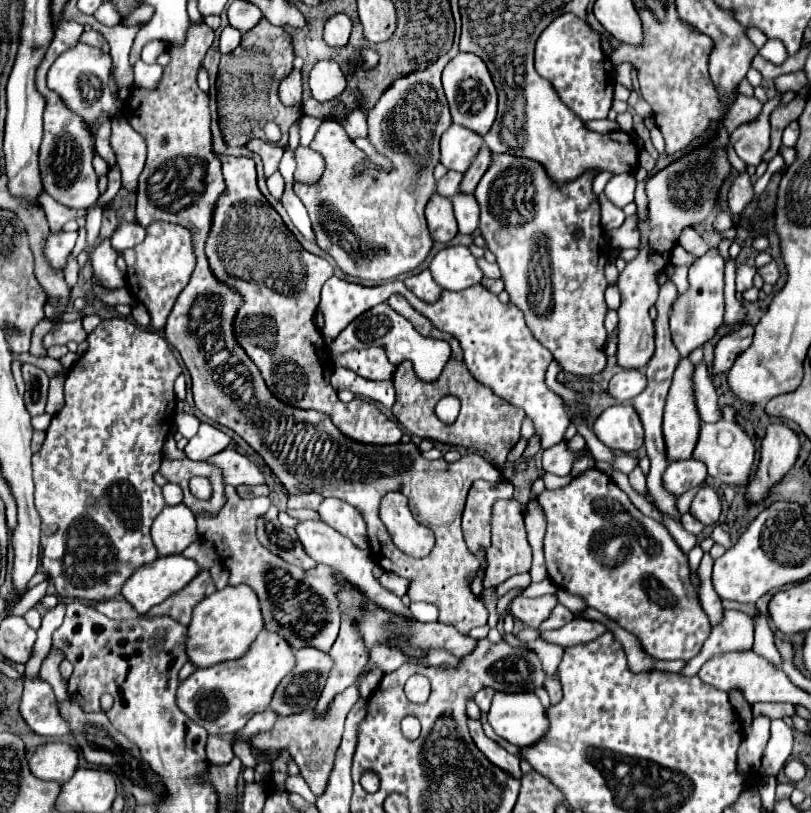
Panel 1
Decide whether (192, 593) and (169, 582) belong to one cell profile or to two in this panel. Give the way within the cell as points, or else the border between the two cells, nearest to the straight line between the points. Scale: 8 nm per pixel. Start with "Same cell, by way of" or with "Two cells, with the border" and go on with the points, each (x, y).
Two cells, with the border (144, 616), (151, 608), (168, 600), (169, 596), (177, 595), (181, 592), (187, 584), (190, 584), (197, 577), (197, 574), (202, 569)

